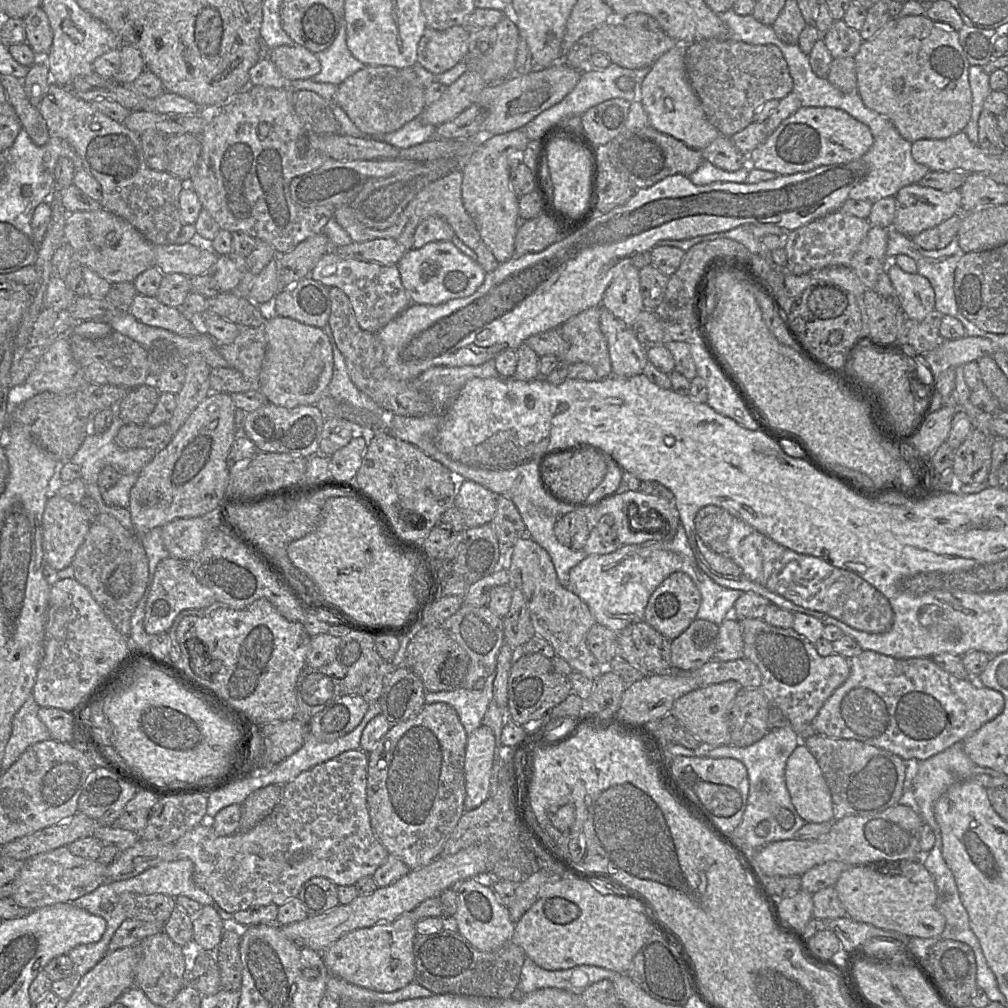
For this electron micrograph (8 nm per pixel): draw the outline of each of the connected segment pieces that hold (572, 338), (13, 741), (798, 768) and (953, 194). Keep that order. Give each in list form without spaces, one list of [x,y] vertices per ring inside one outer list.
[[[600,307],[581,312],[557,329],[569,344],[568,351],[560,356],[560,360],[591,365],[598,380],[613,376],[607,340],[600,329]]]
[[[30,695],[12,720],[12,731],[5,747],[2,770],[10,768],[31,745],[52,739],[46,725],[40,720],[40,706]]]
[[[804,743],[799,744],[789,756],[785,766],[785,783],[791,801],[799,816],[807,823],[834,821],[830,789],[822,770]]]
[[[911,184],[901,188],[895,200],[892,229],[910,238],[961,212],[960,189],[944,192]]]

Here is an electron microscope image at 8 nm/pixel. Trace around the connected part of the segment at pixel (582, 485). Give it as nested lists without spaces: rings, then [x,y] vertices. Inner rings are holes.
[[[581,448],[556,455],[545,455],[540,461],[540,478],[547,491],[555,498],[579,501],[599,485],[605,476],[607,460],[605,456],[590,448]]]

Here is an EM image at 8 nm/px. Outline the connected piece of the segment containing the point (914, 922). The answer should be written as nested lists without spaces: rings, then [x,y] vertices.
[[[922,856],[916,861],[896,861],[883,865],[857,865],[848,867],[834,885],[839,900],[851,919],[873,925],[883,930],[896,931],[907,937],[935,938],[943,932],[946,921],[936,909],[936,887],[931,874],[922,864]]]

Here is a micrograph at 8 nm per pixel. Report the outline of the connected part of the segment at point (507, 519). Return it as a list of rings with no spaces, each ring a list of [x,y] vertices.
[[[502,495],[496,497],[496,511],[490,522],[498,542],[504,550],[527,535],[525,524],[514,503]]]

